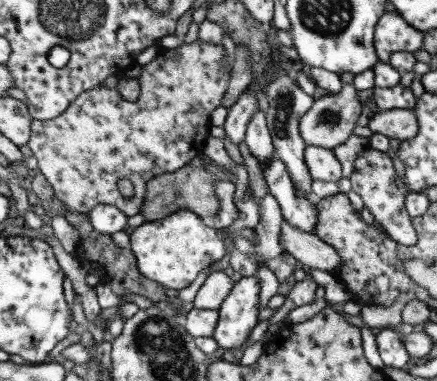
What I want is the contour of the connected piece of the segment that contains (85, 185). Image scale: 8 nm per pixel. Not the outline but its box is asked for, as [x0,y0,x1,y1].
[26,38,232,218]

